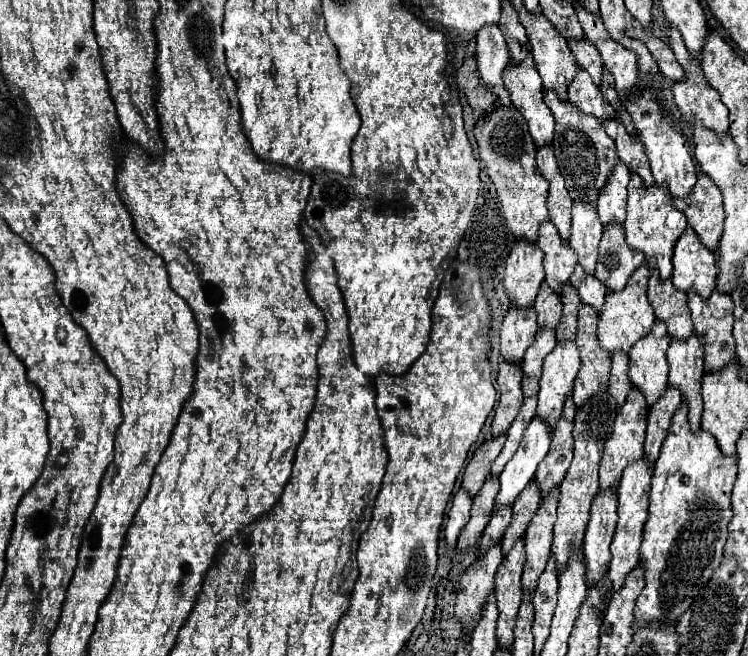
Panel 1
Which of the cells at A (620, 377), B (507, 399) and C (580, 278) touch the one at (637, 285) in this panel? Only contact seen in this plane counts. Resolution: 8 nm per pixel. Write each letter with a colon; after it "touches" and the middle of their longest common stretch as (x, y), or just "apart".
A: touches (619, 351)
B: apart
C: touches (603, 303)

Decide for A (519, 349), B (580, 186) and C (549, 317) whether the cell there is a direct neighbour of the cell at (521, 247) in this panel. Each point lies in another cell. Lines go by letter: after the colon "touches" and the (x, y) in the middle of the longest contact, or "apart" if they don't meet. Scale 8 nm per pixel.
A: touches (519, 307)
B: apart
C: touches (537, 293)

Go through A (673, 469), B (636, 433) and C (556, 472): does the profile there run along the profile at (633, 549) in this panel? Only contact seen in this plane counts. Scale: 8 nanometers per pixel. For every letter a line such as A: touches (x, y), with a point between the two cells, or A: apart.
A: touches (647, 514)
B: touches (626, 468)
C: apart

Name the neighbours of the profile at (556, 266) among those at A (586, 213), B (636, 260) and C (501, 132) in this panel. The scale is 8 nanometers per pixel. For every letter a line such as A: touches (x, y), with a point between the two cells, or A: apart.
A: touches (574, 251)
B: apart
C: touches (539, 229)

